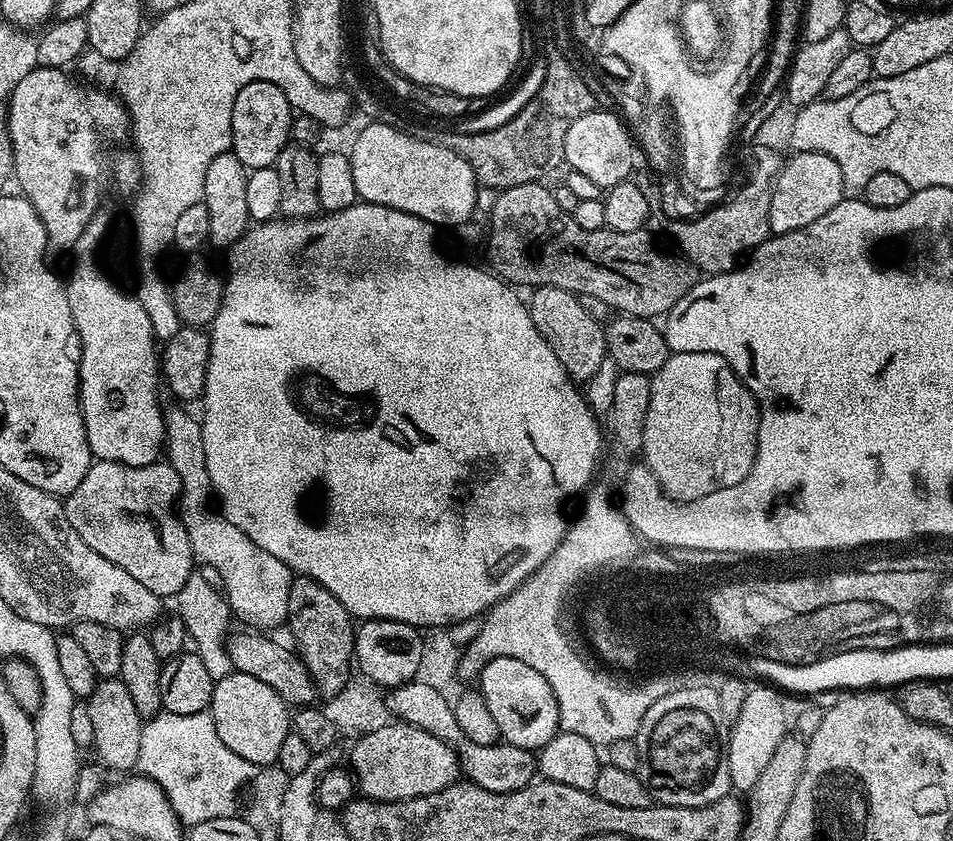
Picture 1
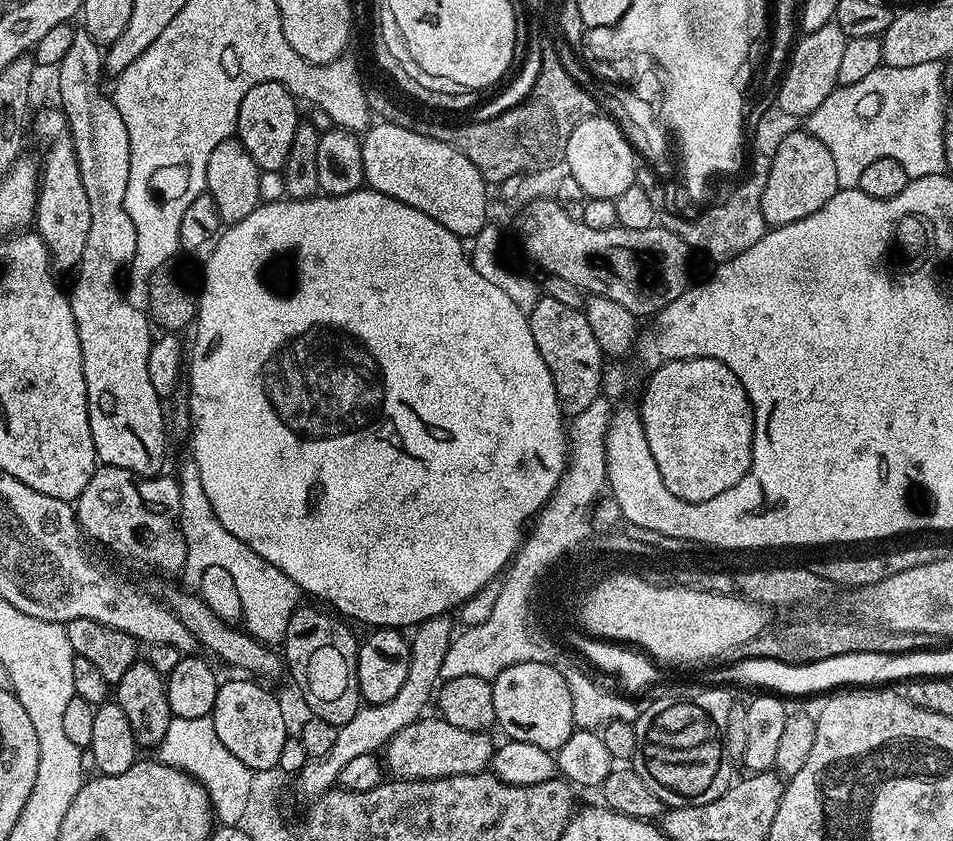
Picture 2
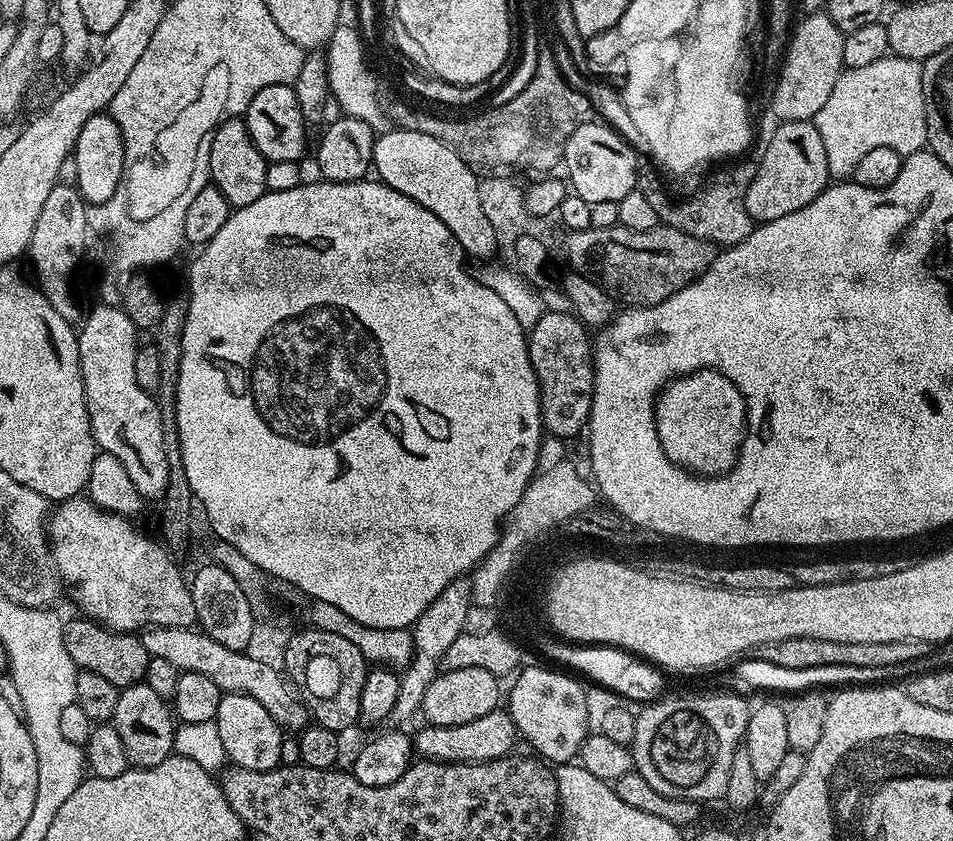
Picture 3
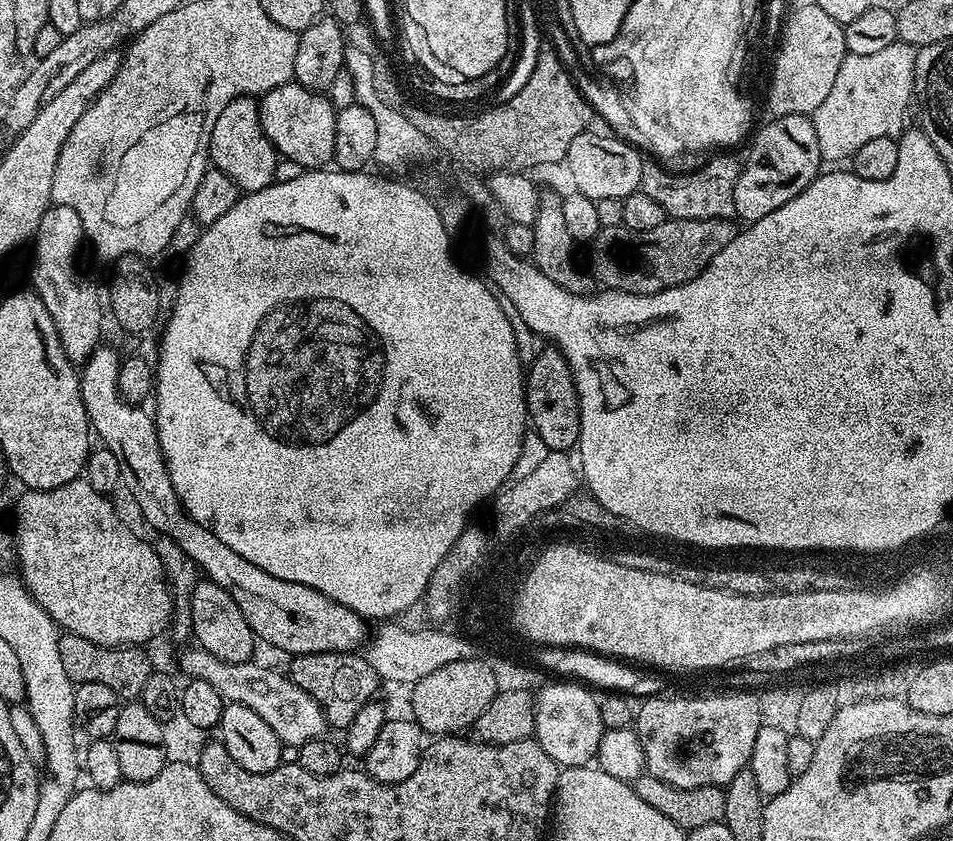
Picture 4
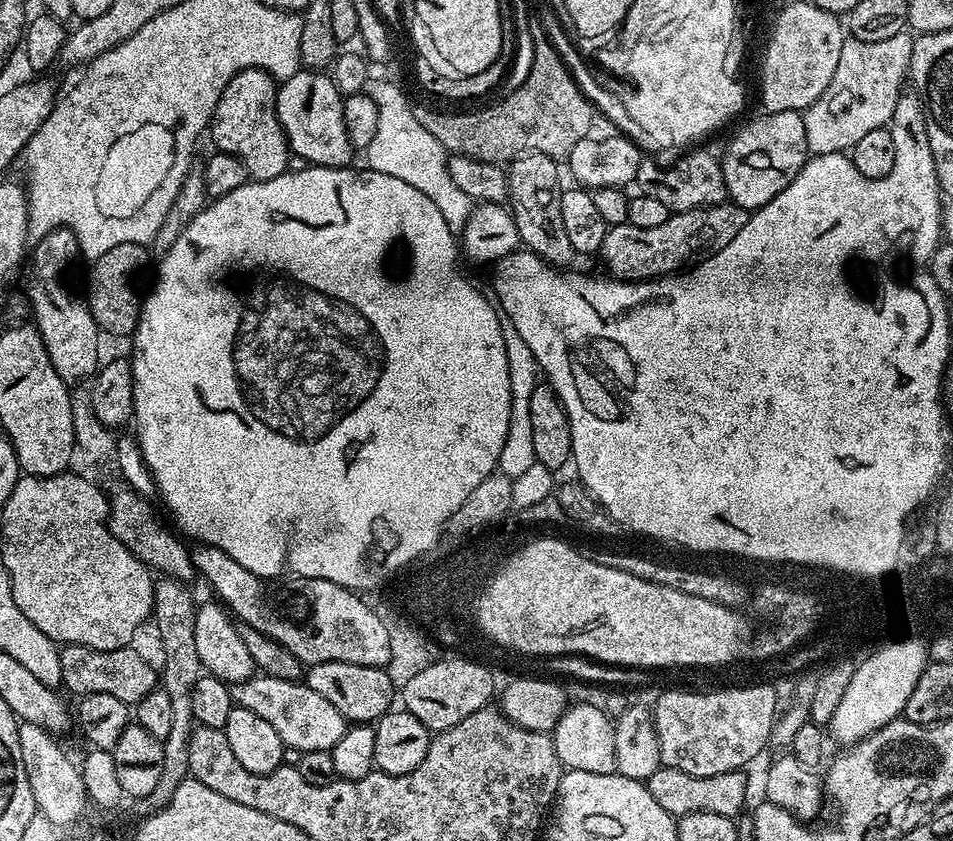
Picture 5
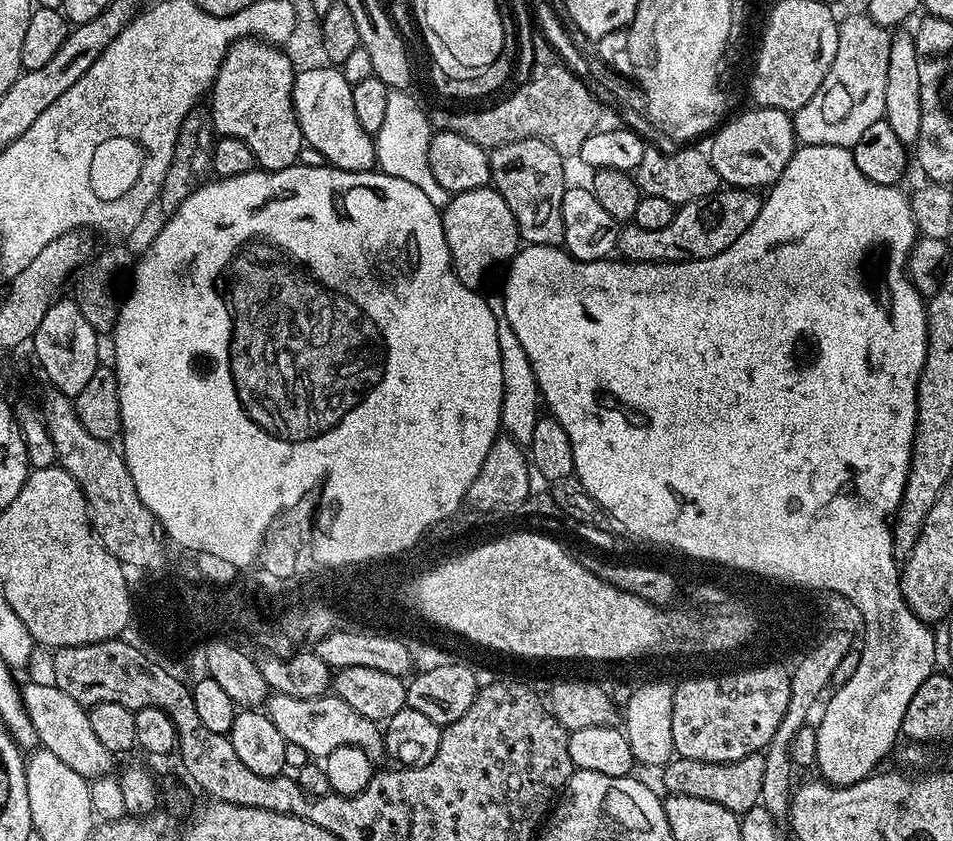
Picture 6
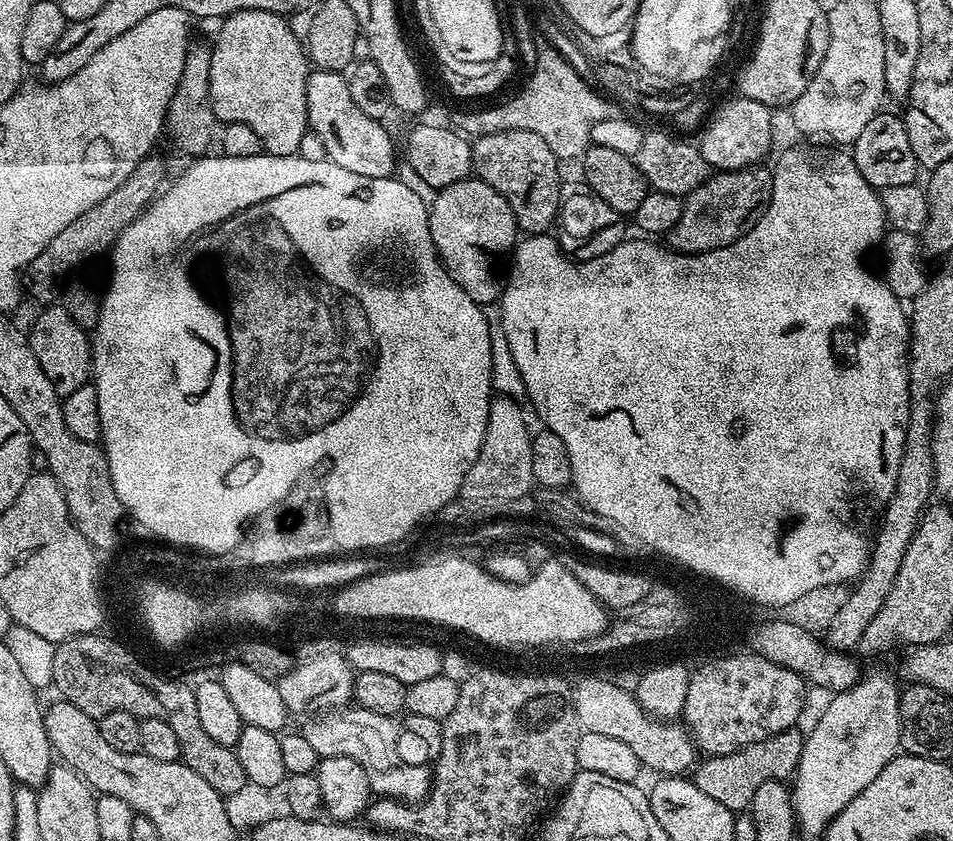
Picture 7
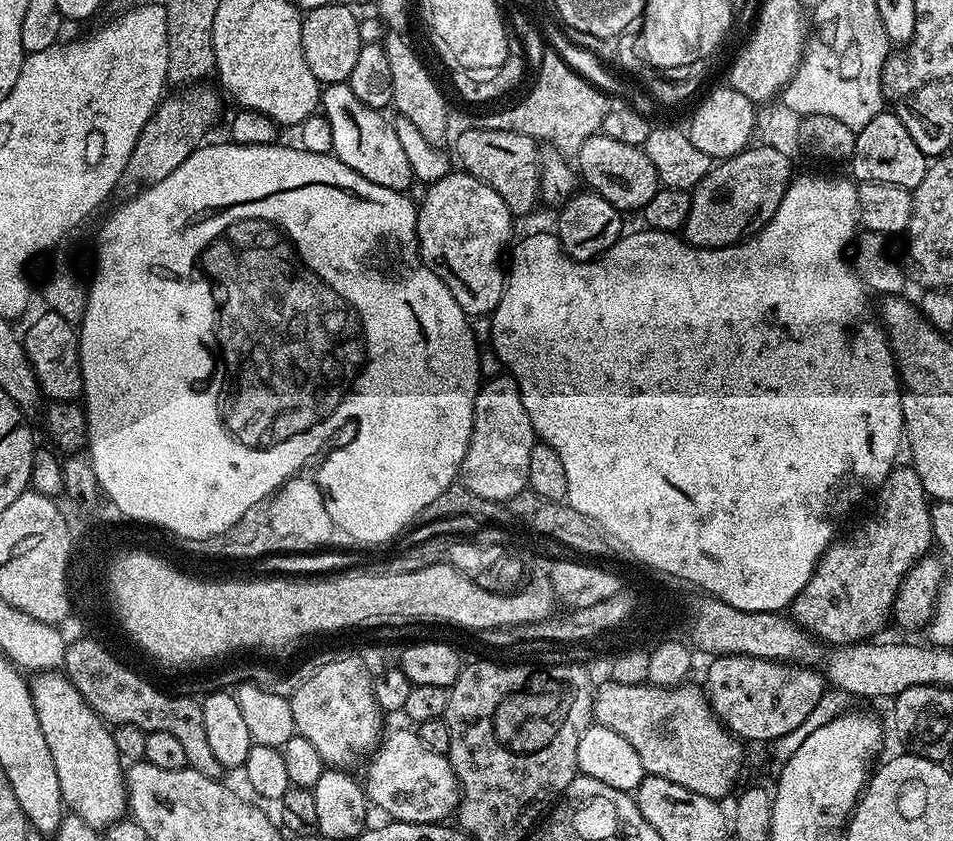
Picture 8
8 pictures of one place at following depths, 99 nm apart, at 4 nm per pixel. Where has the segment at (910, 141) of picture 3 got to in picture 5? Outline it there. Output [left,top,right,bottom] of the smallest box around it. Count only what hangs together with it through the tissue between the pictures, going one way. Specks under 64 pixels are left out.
[802,31,912,153]

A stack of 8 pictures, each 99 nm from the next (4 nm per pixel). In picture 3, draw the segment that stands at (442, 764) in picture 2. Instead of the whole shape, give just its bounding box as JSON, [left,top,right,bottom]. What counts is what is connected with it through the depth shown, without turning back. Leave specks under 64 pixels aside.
[414,706,518,764]

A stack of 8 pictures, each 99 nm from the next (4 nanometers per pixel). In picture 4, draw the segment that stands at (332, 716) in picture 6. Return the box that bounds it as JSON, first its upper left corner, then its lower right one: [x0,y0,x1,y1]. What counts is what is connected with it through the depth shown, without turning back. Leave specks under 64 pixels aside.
[178,646,326,748]

